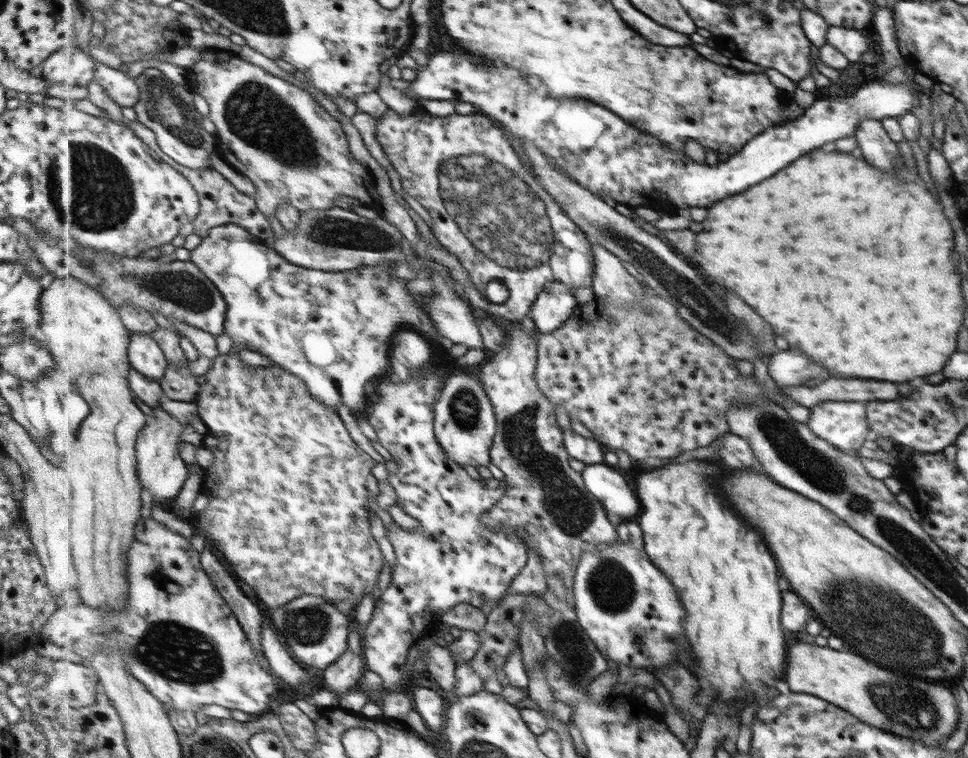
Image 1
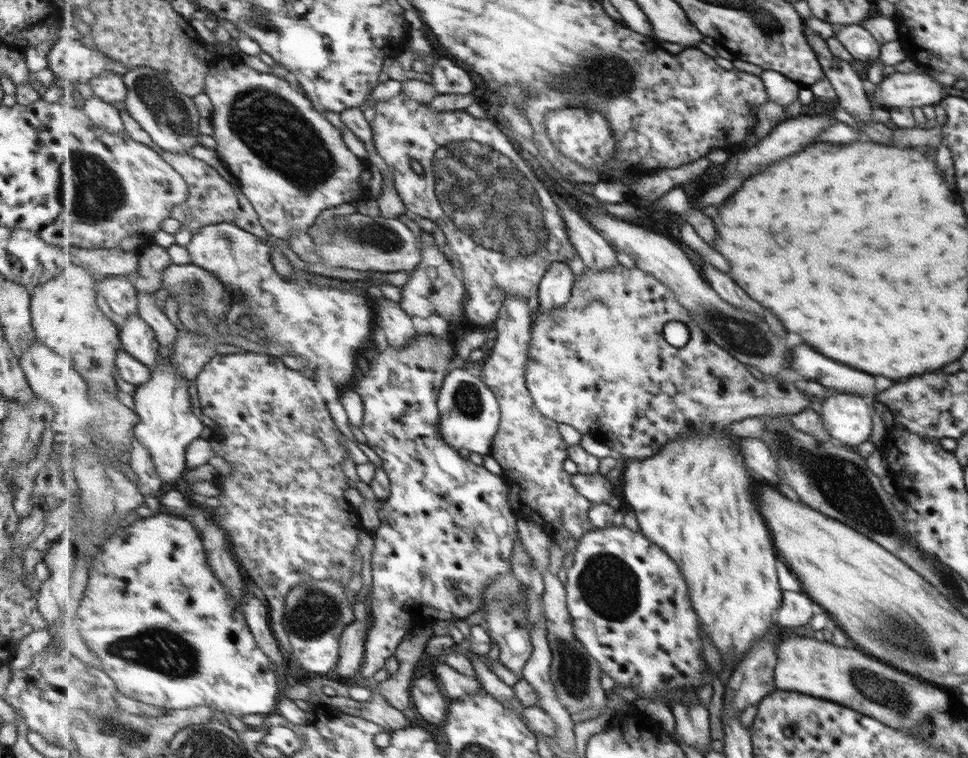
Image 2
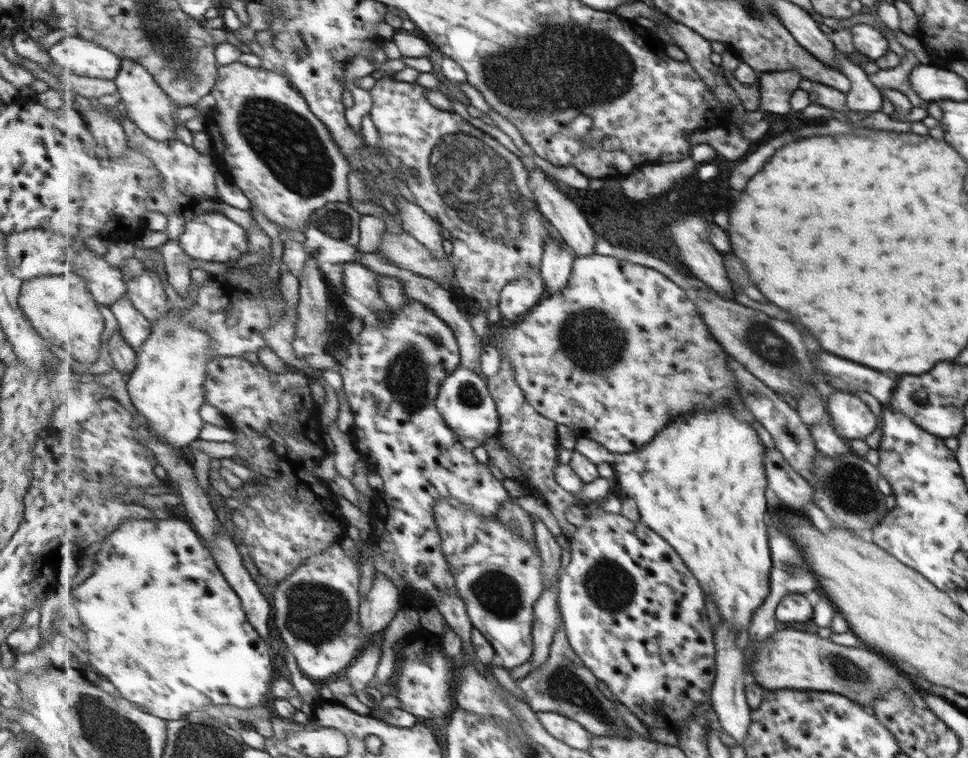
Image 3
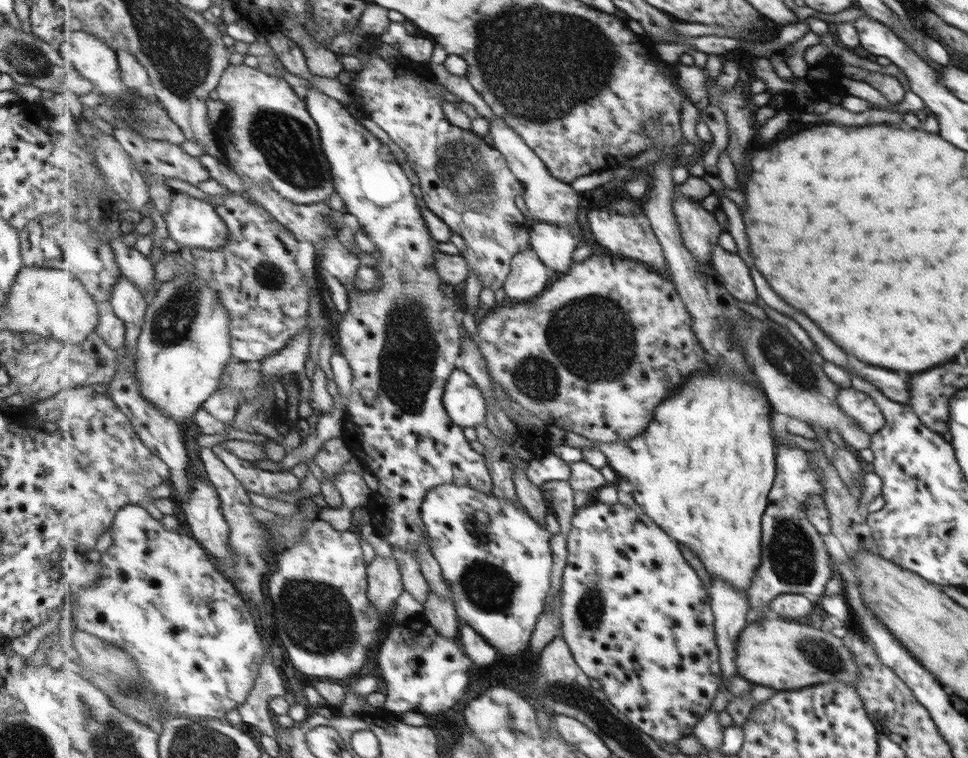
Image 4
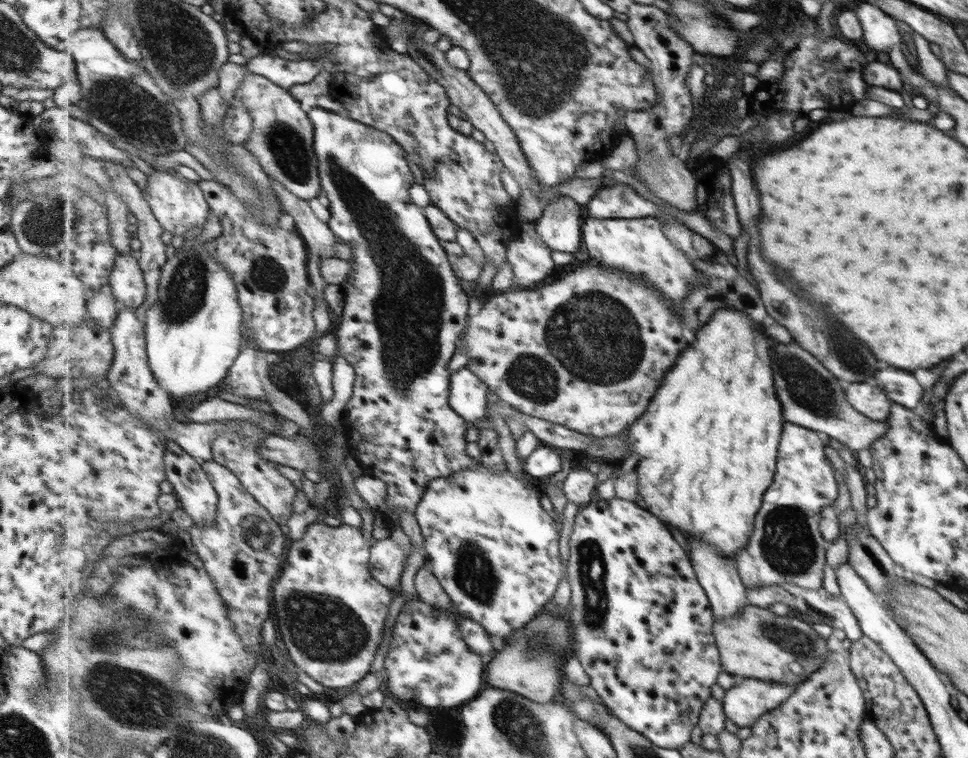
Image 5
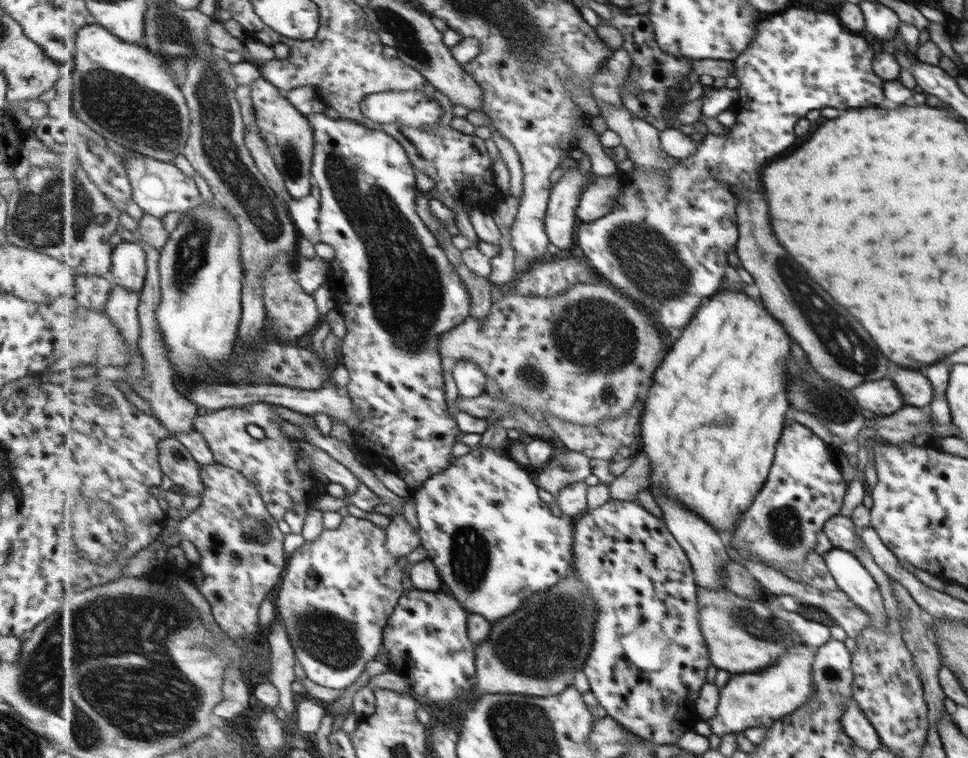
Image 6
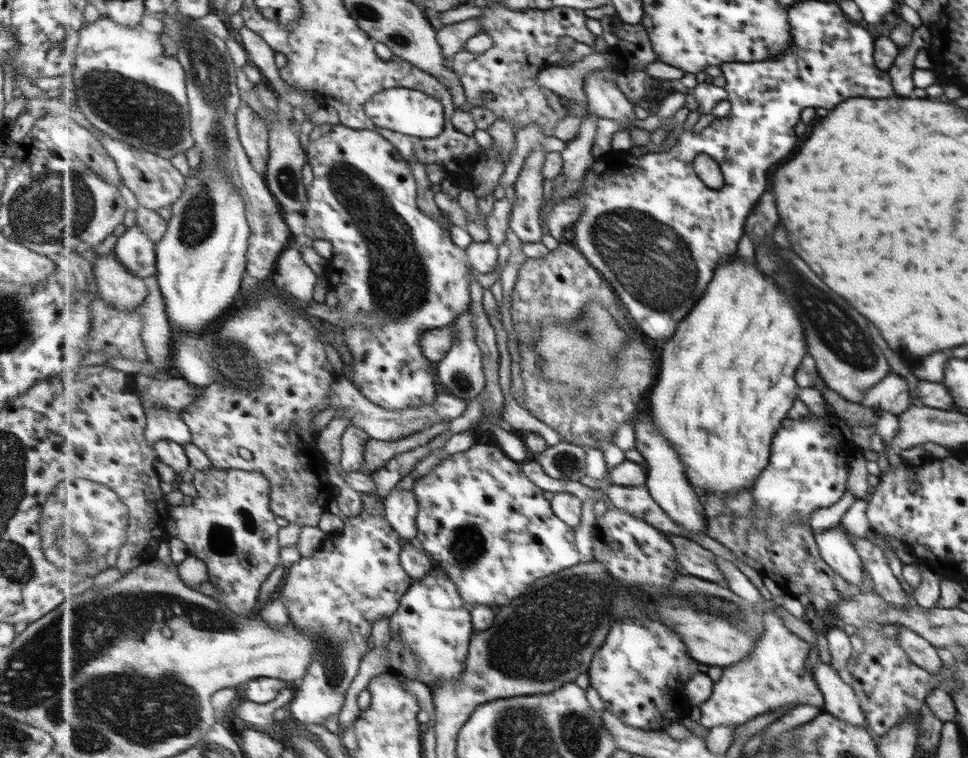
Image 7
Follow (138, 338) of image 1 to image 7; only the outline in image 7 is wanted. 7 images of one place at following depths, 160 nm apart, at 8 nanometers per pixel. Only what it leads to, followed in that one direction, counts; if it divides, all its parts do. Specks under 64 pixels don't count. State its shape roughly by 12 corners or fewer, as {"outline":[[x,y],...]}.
{"outline":[[136,223],[114,254],[135,276],[158,272],[156,244]]}

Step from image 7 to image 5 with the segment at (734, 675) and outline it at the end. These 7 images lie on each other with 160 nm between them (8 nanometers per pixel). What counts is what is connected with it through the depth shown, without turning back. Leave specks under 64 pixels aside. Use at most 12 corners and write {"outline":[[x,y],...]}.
{"outline":[[739,678],[725,691],[727,718],[750,727],[793,684]]}

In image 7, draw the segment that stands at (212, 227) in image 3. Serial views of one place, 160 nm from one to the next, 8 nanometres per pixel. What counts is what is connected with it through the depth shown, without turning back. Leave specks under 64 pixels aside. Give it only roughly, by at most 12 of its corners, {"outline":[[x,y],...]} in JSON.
{"outline":[[95,132],[139,206],[183,197],[188,178],[170,159]]}

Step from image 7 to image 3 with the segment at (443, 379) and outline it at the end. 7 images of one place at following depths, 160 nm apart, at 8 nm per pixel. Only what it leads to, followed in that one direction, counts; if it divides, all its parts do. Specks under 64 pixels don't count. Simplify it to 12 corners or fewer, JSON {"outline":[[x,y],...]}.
{"outline":[[479,373],[444,380],[439,412],[482,446],[500,432],[498,404]]}

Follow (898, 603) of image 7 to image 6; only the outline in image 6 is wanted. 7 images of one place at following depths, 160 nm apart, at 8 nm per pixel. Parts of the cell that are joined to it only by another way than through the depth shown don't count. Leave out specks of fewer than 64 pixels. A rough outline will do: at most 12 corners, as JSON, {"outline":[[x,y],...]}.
{"outline":[[833,515],[822,528],[835,548],[865,547],[850,517]]}

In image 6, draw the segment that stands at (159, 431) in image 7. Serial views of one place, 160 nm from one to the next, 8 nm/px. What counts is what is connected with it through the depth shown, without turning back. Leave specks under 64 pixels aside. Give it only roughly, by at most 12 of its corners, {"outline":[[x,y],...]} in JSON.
{"outline":[[146,249],[138,308],[146,376],[134,391],[169,437],[191,432],[202,412],[181,394],[156,312],[161,253]]}

